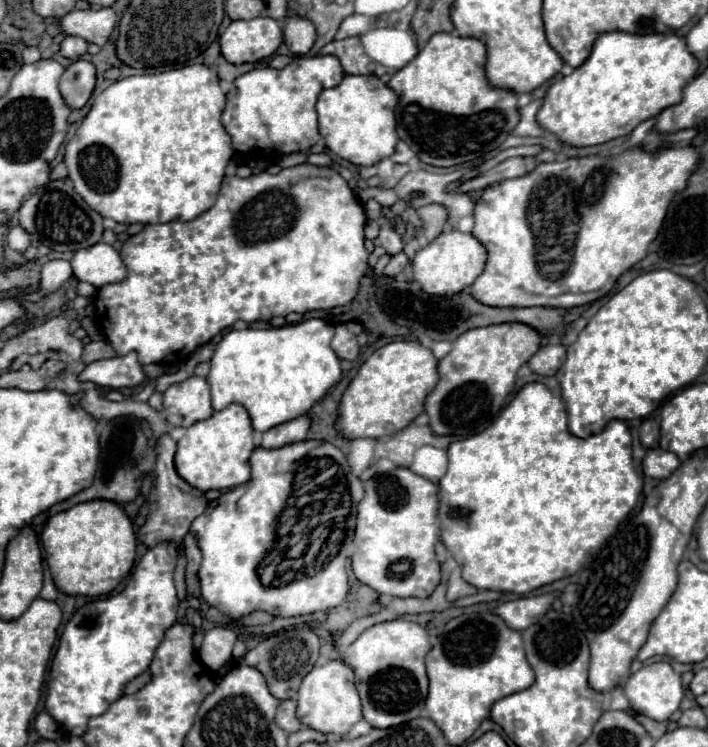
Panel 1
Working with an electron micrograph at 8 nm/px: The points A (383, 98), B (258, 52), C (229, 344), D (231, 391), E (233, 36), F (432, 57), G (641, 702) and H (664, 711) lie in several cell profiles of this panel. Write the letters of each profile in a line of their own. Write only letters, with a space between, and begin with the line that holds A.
A
B E
C D
F
G H

